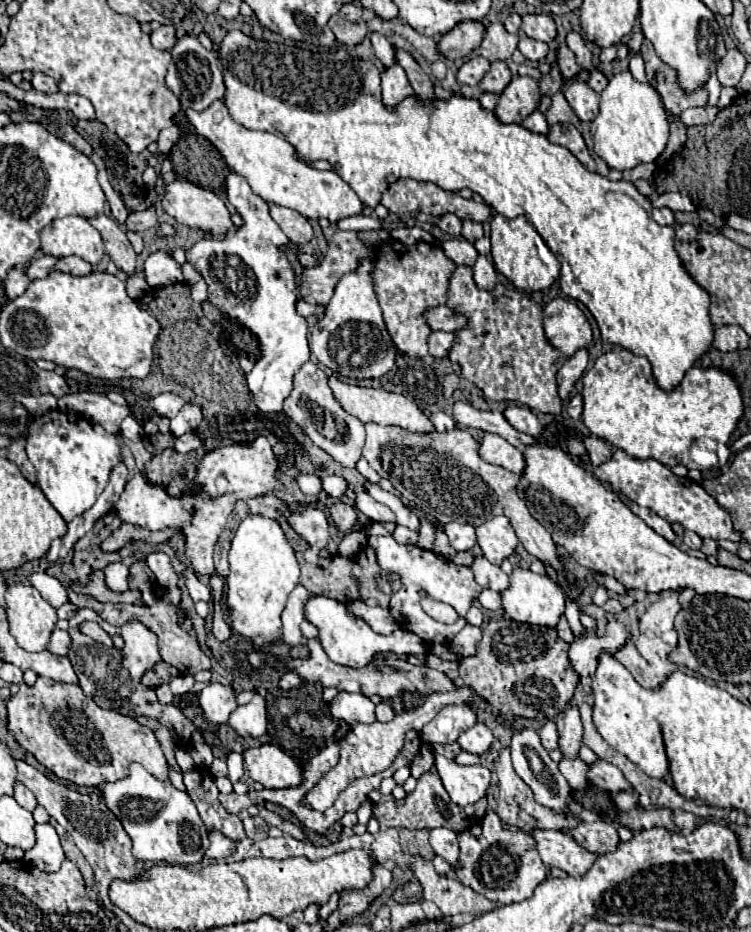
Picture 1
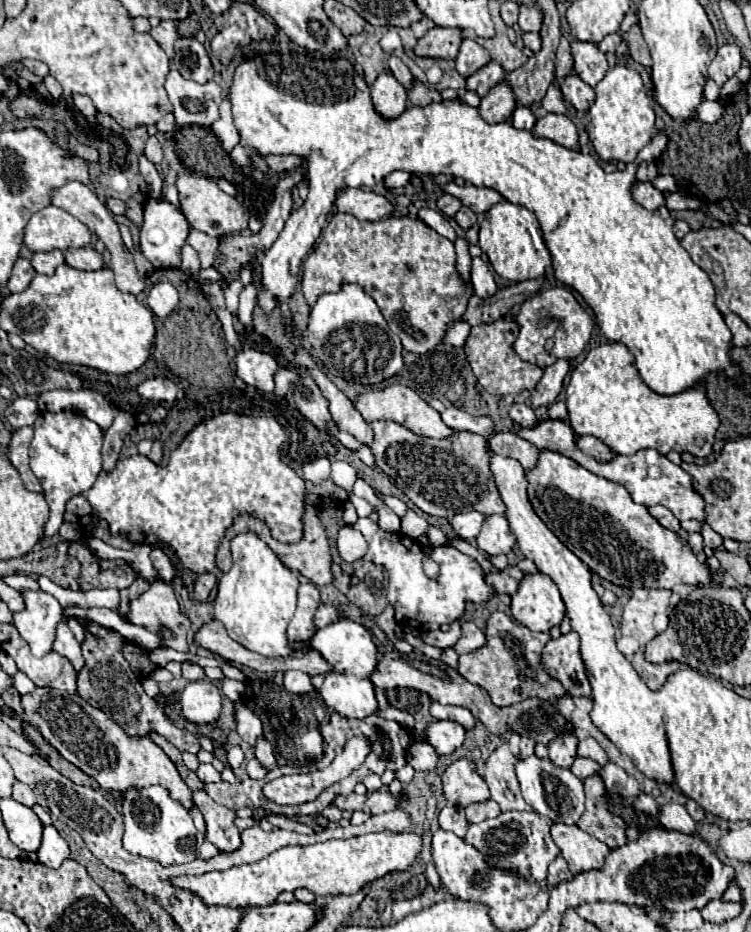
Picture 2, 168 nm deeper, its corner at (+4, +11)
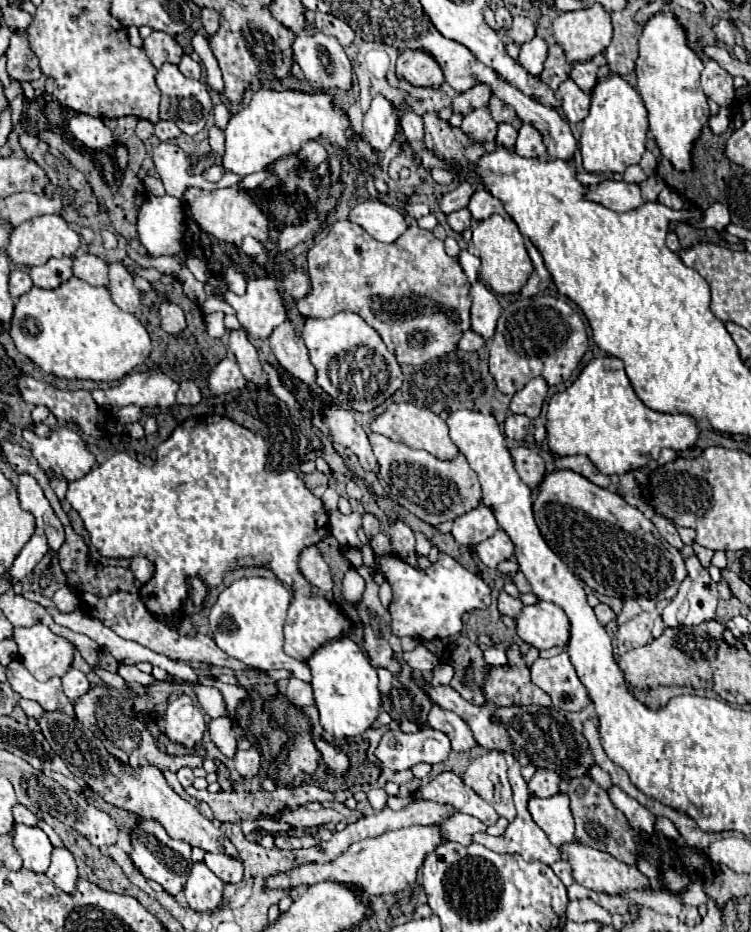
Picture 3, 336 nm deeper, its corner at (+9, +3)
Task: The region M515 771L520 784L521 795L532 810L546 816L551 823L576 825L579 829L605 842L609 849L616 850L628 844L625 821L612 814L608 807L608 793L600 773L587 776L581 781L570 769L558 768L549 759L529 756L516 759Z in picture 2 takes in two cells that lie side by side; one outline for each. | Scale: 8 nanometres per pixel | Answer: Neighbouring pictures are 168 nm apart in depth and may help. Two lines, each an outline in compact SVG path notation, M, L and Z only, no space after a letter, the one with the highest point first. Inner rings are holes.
M529 756L527 759L516 759L515 771L520 784L521 795L532 810L546 816L551 823L577 825L585 810L583 782L574 776L570 769L558 768L549 759Z
M600 773L582 780L585 794L585 810L579 818L579 829L605 842L609 849L616 850L628 844L625 821L612 814L608 807L608 793Z

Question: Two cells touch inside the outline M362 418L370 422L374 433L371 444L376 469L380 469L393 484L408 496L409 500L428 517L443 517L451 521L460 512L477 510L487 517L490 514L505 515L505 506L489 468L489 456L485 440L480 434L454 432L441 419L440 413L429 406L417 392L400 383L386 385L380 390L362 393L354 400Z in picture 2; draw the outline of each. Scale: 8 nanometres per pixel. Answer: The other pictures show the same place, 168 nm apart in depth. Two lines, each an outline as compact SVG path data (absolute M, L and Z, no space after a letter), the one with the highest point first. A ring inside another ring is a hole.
M395 382L395 384L391 386L386 385L380 390L362 393L354 400L354 405L355 408L359 410L362 418L365 418L367 422L377 420L397 422L397 424L402 424L407 430L411 430L414 434L426 438L451 438L454 433L454 430L445 425L445 422L443 422L437 410L429 406L428 402L423 400L417 392L414 392L405 385L400 385L398 382Z
M377 420L370 422L370 425L374 433L374 442L370 449L375 456L376 469L380 469L390 477L397 489L405 493L409 500L428 517L443 517L451 521L454 515L471 510L482 512L487 517L490 514L505 515L505 506L499 497L499 491L489 468L485 440L480 434L454 432L451 438L434 439L414 434L397 422Z

